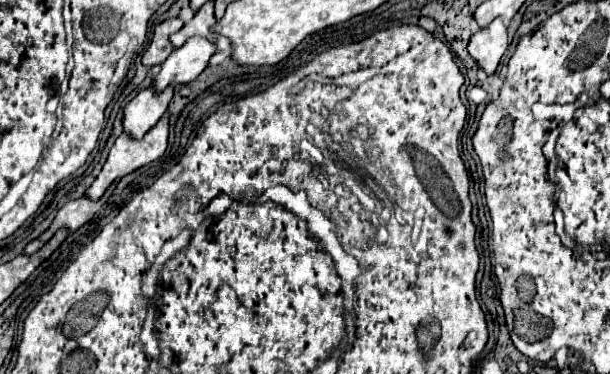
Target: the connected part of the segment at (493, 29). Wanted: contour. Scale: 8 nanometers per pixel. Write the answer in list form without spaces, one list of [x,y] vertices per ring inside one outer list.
[[[496,18],[492,24],[480,28],[476,34],[470,36],[468,52],[486,74],[494,74],[508,44],[510,42],[508,42],[506,24],[500,22],[500,18]]]

